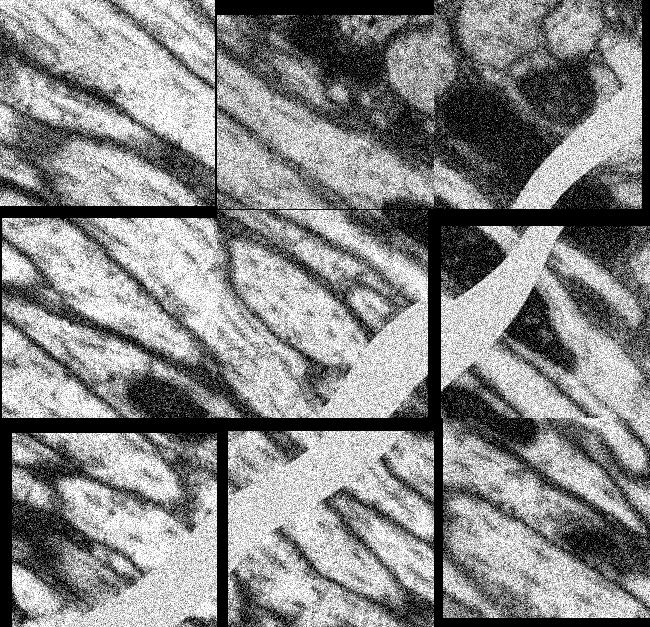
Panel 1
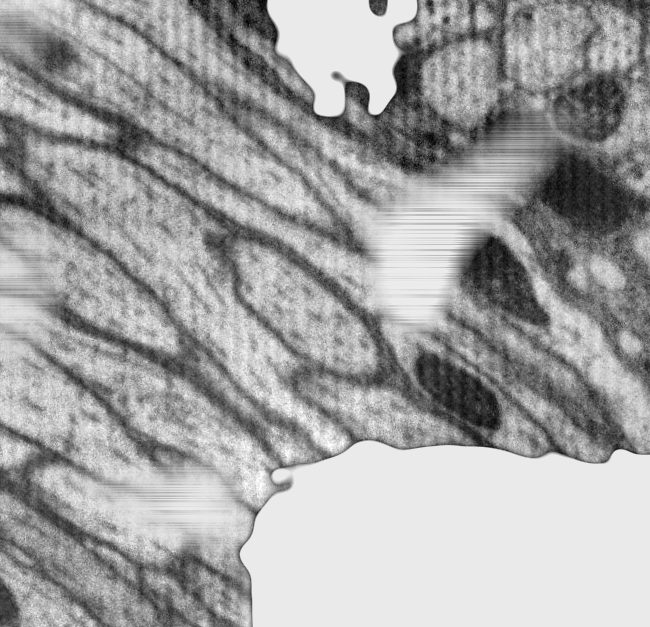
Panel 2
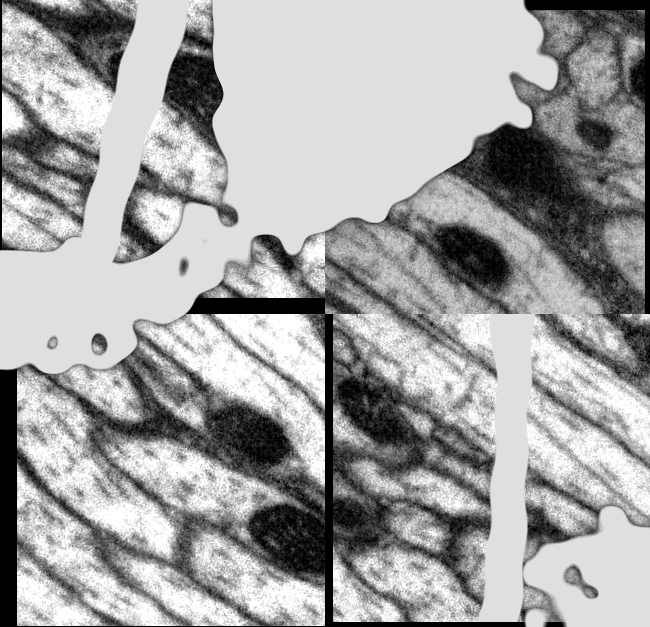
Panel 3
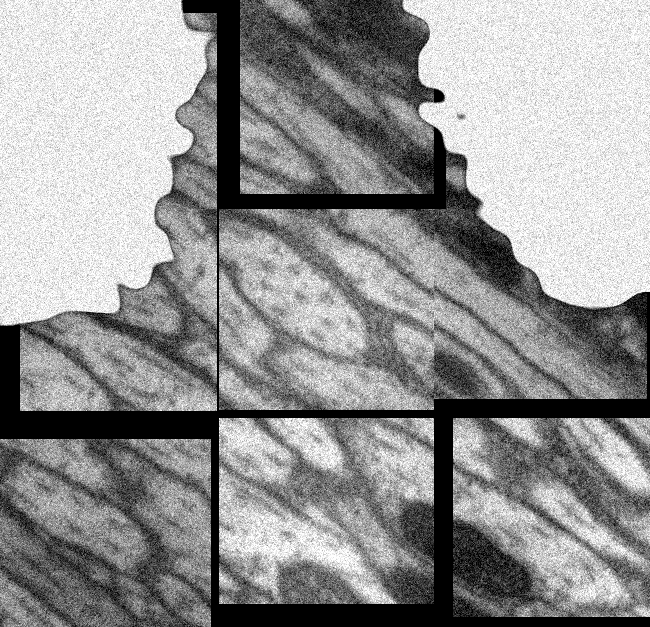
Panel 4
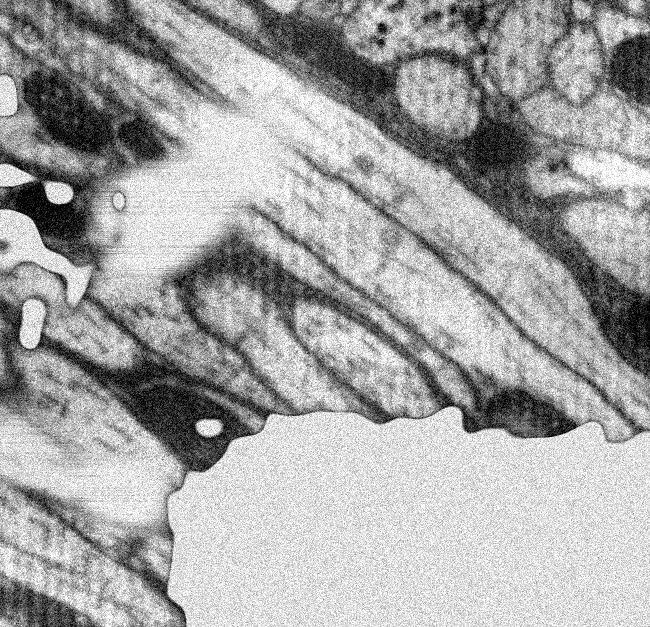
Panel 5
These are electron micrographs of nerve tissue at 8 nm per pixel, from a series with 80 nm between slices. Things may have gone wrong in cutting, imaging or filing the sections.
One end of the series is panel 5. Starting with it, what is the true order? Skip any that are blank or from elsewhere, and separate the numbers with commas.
5, 3, 1, 2, 4

